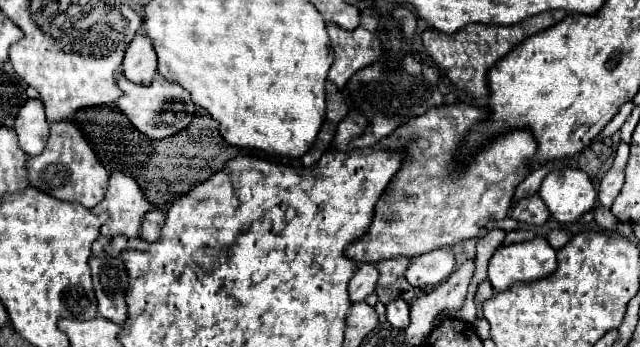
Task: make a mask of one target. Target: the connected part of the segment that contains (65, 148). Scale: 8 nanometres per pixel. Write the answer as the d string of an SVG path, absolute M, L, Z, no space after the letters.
M61 120L51 128L49 142L39 156L31 156L27 162L31 186L51 194L57 200L79 202L87 208L97 206L107 190L109 172L101 166L95 152L89 148L87 140L81 136L77 126L69 120Z

